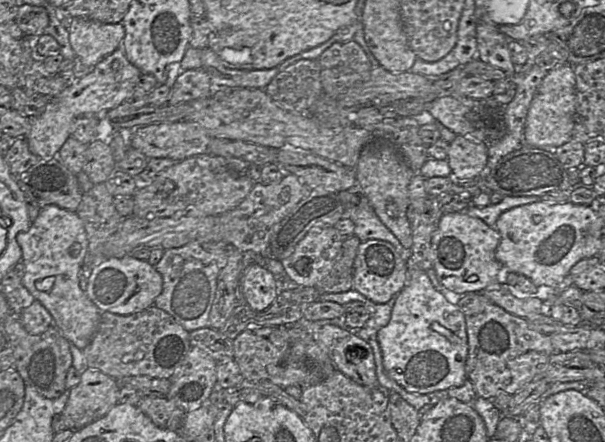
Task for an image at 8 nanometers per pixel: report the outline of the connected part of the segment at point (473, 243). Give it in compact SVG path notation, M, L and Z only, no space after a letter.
M463 211L443 214L432 236L432 263L437 279L457 294L479 292L501 281L504 268L495 256L500 241L498 230L489 227L480 218Z

